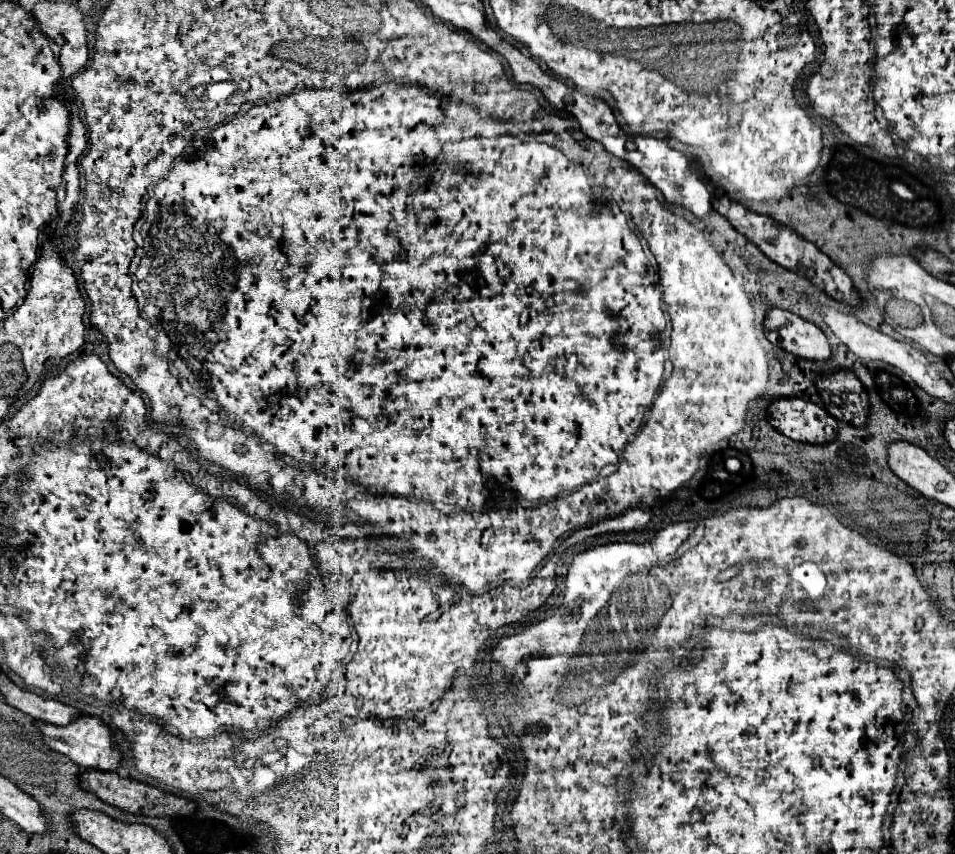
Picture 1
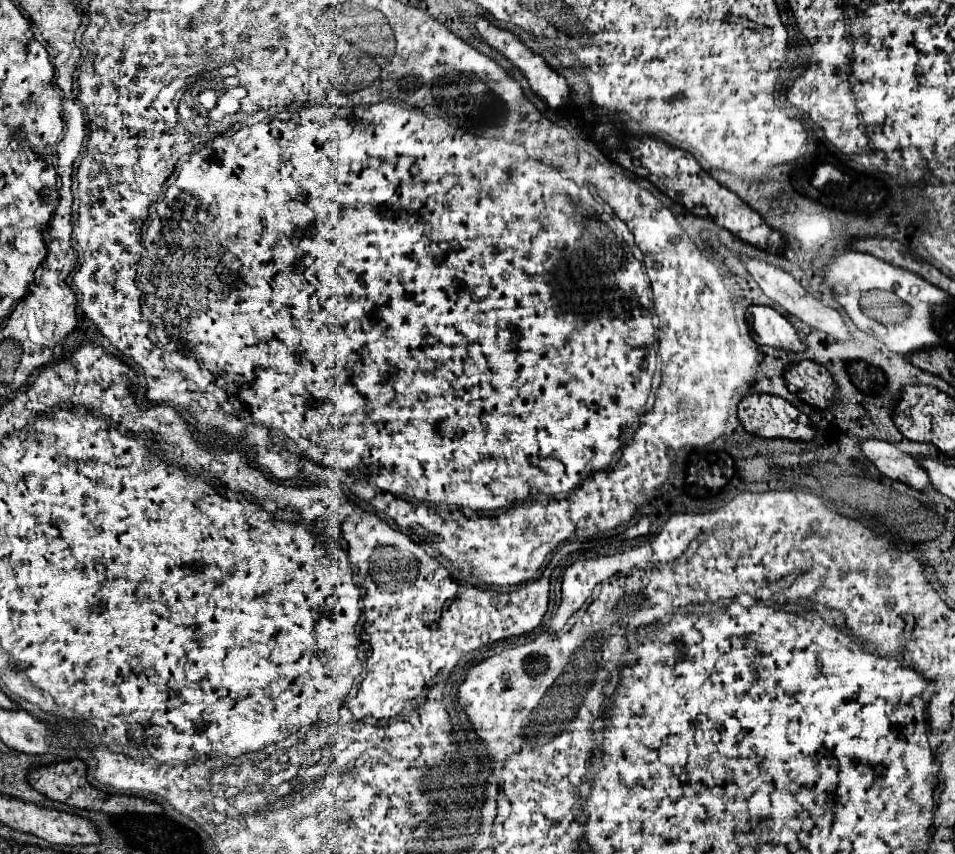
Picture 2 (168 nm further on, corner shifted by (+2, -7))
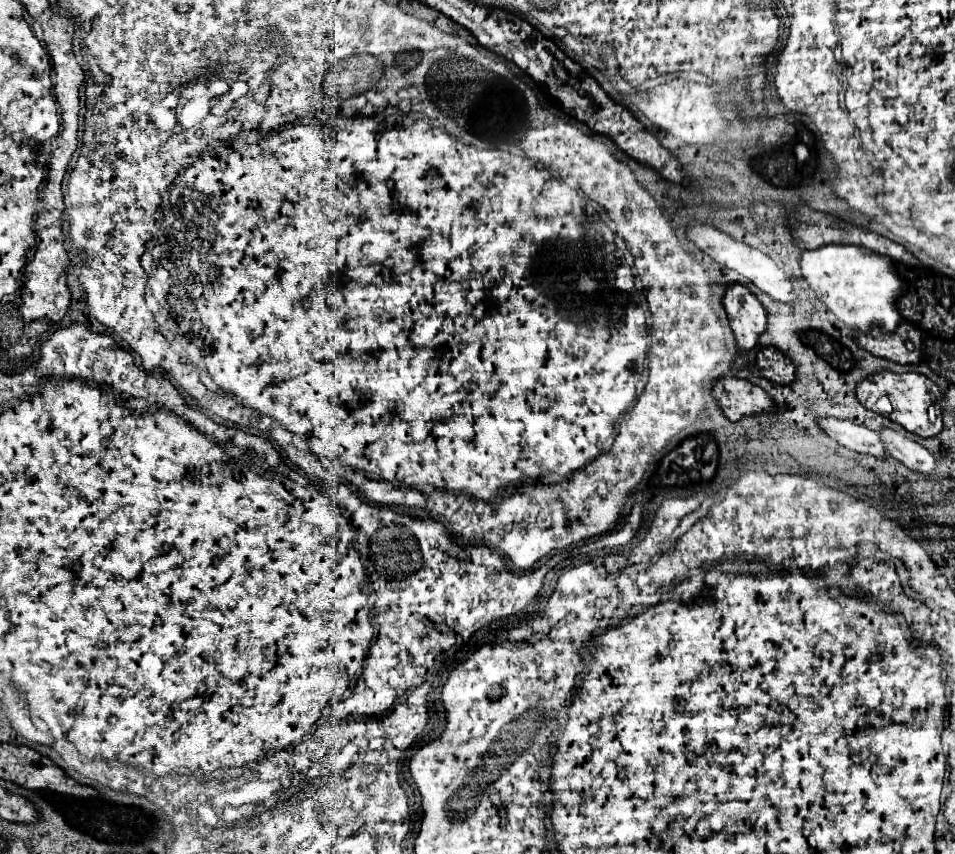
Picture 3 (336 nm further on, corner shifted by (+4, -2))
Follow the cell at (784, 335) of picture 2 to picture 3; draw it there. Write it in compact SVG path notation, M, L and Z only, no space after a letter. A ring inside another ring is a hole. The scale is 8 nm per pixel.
M731 284L723 296L723 308L731 322L737 350L745 358L757 346L757 338L767 326L763 306L743 284Z

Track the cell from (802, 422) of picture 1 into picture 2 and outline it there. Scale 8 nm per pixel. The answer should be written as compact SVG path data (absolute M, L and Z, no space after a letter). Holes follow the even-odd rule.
M749 395L739 403L739 417L743 427L757 435L757 437L765 437L765 439L791 439L791 441L813 441L815 439L815 427L811 423L811 419L801 413L797 407L793 407L789 401L775 397L775 395Z

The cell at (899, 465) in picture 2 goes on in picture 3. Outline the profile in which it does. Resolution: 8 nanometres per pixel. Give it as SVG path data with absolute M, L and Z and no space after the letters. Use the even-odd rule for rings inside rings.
M817 418L815 420L817 426L835 442L839 442L841 446L861 452L861 454L871 454L877 458L885 456L883 444L879 440L879 434L869 430L869 428L861 428L849 420L839 420L839 418Z

